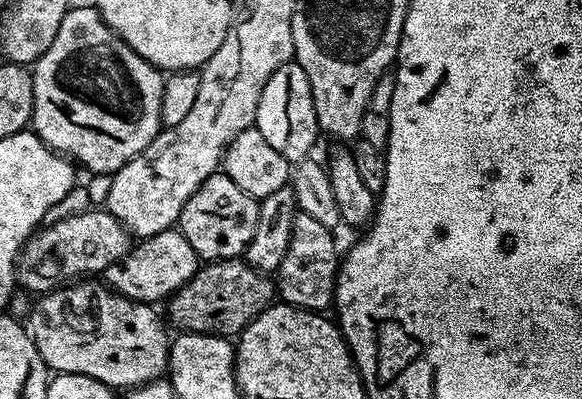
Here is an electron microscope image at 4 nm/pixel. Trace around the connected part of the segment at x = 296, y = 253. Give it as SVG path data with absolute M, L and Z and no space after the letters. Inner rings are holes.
M299 212L293 217L291 244L287 244L287 253L283 256L283 264L279 264L279 268L275 271L275 290L280 301L295 308L318 312L328 311L333 306L333 289L337 287L337 271L339 269L337 242L333 239L333 234L334 231L330 227L319 224L319 220L311 220L311 216Z

